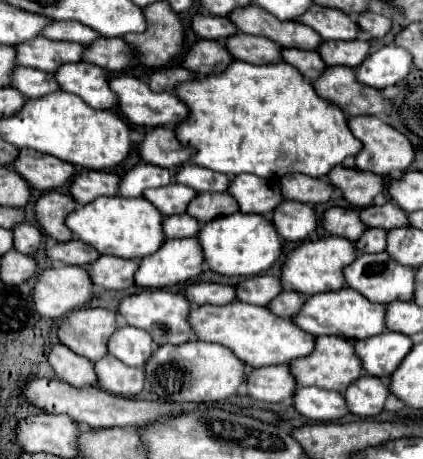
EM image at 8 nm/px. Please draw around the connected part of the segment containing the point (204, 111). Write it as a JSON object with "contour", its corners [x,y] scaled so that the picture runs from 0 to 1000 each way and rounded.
{"contour":[[[556,131],[556,139],[546,139],[546,148],[518,166],[489,166],[452,174],[452,183],[423,183],[414,205],[447,231],[447,257],[423,270],[414,288],[433,314],[466,322],[456,353],[504,375],[546,383],[593,375],[617,388],[712,375],[764,388],[783,375],[783,366],[801,362],[820,340],[839,340],[839,331],[853,322],[853,309],[830,292],[820,253],[806,244],[806,235],[764,218],[740,183],[678,135],[603,144]]]}

